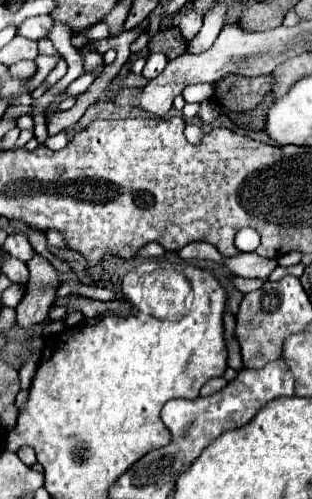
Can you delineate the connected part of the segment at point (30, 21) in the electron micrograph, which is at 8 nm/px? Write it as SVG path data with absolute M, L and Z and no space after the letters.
M34 16L34 18L26 18L20 26L18 26L18 34L30 40L42 40L48 38L50 30L54 26L54 20L50 16Z

